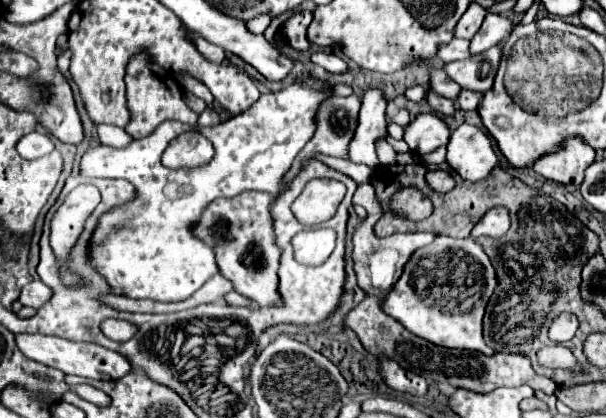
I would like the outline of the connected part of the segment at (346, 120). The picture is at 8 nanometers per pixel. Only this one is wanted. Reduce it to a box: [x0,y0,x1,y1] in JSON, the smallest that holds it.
[282,96,360,188]

